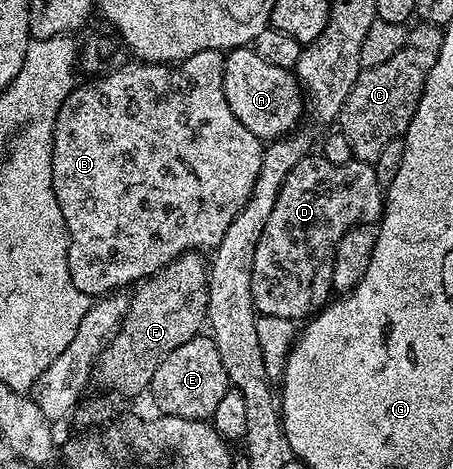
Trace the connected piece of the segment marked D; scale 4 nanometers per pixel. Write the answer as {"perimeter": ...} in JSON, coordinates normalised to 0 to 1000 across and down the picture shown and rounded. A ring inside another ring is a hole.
{"perimeter":[[[706,330],[660,339],[660,348],[642,356],[634,382],[625,382],[616,424],[607,424],[607,446],[589,465],[581,501],[572,501],[572,527],[563,527],[563,561],[554,569],[561,659],[587,676],[623,676],[649,689],[706,667],[726,648],[737,623],[735,563],[748,510],[757,510],[762,495],[781,480],[839,473],[848,448],[850,412],[821,350],[788,341],[722,348],[722,339]]]}

